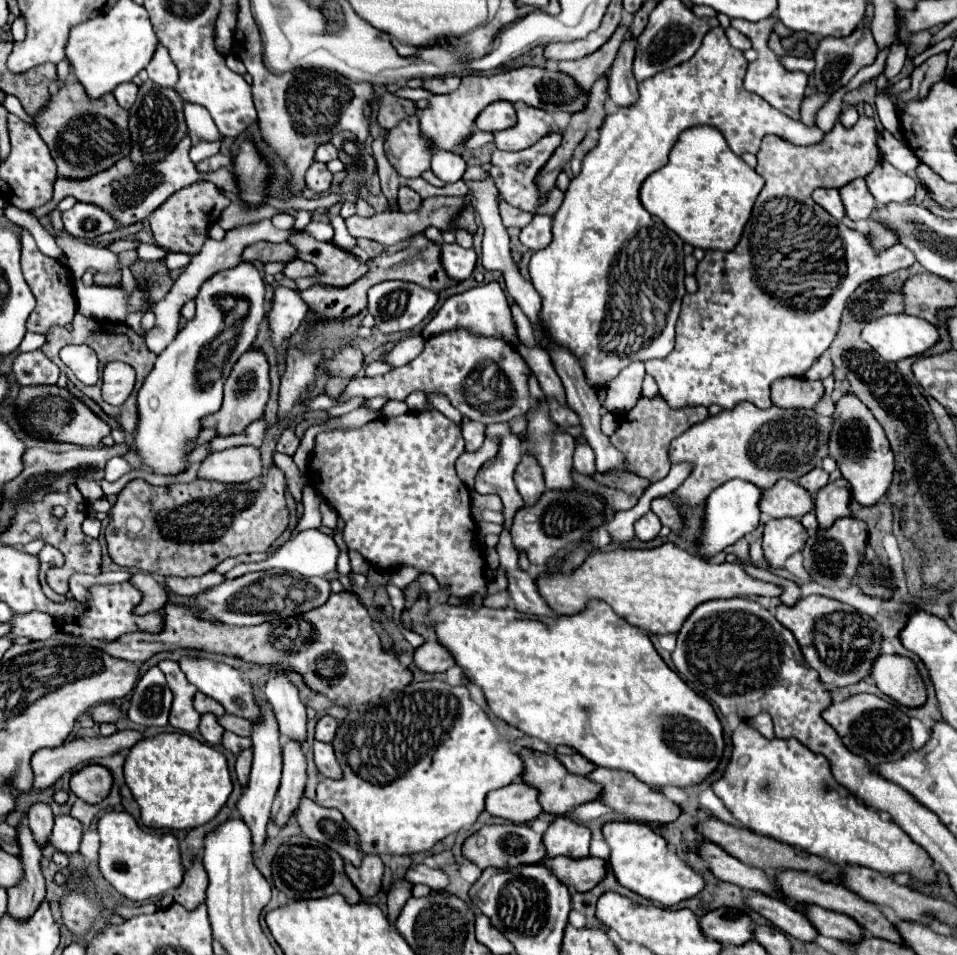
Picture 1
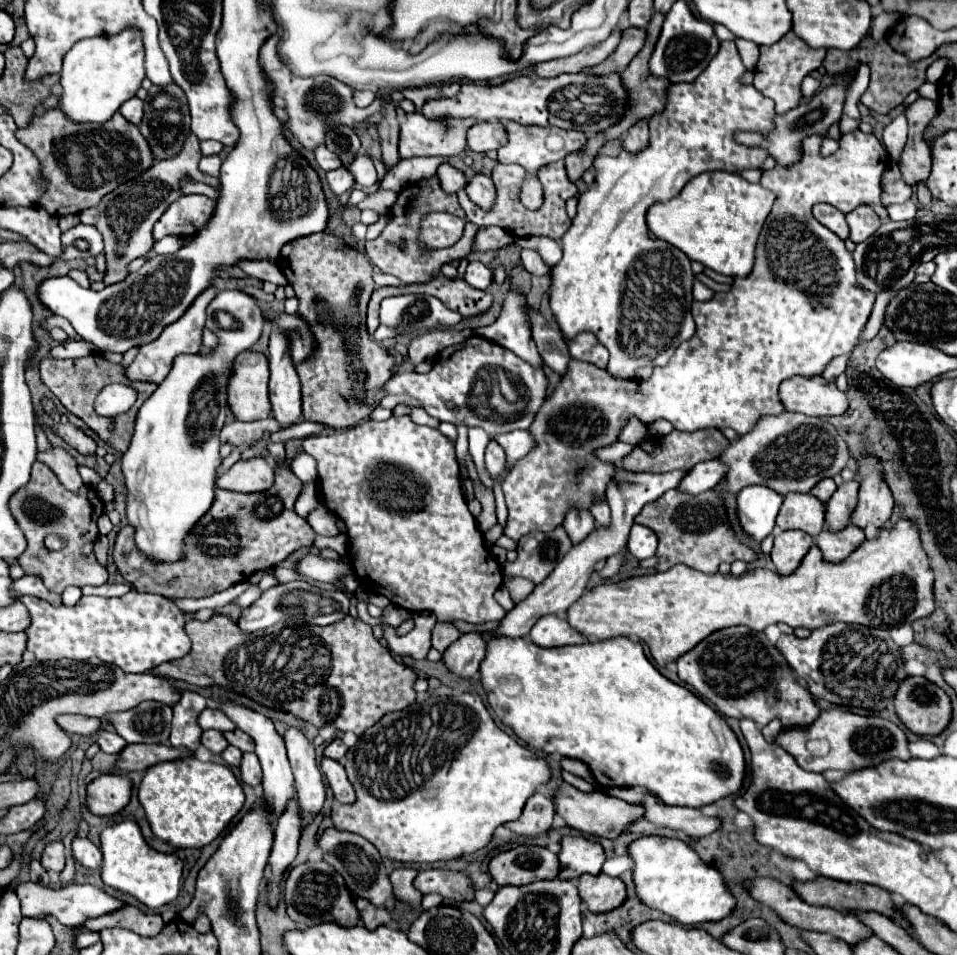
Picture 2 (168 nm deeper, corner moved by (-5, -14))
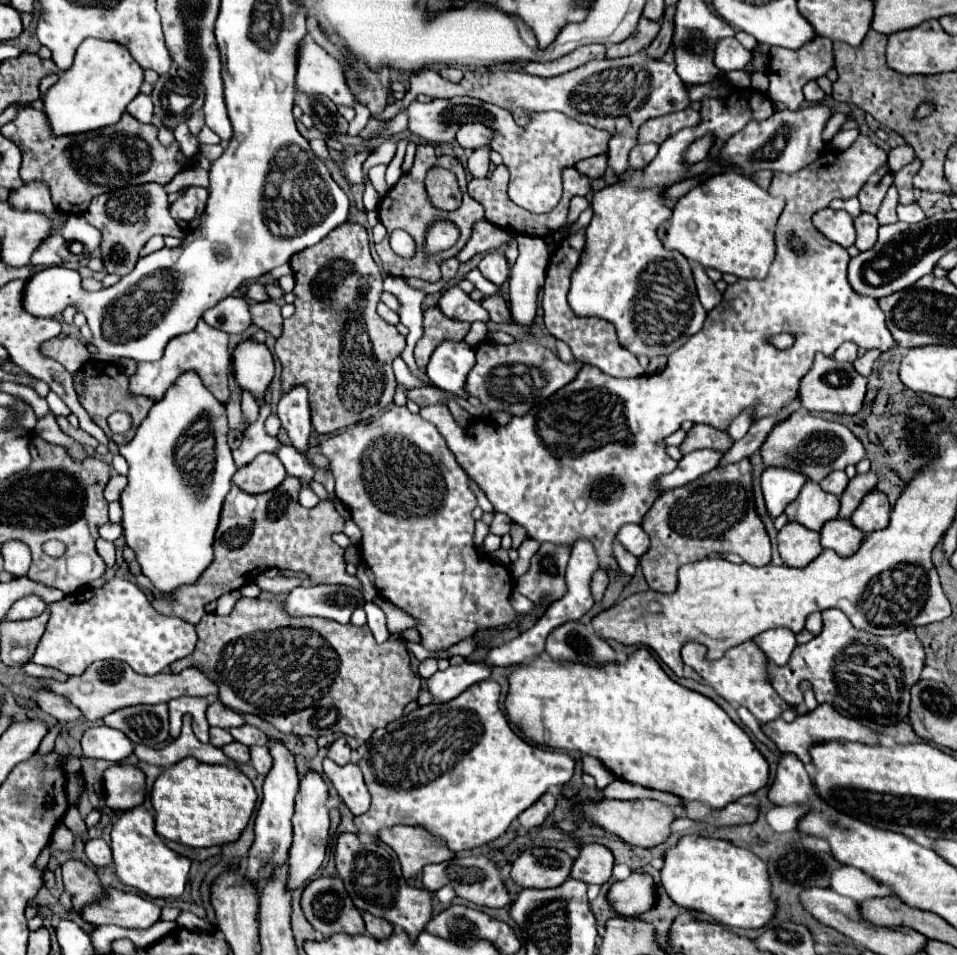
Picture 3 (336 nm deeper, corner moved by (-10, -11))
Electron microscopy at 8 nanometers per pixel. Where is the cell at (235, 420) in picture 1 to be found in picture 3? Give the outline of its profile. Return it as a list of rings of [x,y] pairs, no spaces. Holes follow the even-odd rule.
[[[244,341],[232,355],[232,369],[236,385],[262,399],[274,377],[274,357],[264,343]]]

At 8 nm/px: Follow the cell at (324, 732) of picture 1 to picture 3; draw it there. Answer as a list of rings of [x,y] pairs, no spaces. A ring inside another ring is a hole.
[[[344,737],[336,739],[336,741],[328,747],[328,757],[330,757],[332,761],[340,763],[340,765],[350,763],[350,757],[352,757],[350,753],[352,753],[352,749],[348,747],[348,743],[346,743],[346,739],[344,739]]]

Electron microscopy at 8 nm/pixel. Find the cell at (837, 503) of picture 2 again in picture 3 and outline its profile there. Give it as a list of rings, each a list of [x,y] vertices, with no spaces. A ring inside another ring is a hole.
[[[862,473],[862,475],[856,475],[854,479],[850,479],[846,491],[840,497],[840,513],[838,513],[838,517],[842,517],[842,519],[850,517],[854,513],[854,509],[860,505],[862,497],[876,487],[876,481],[878,479],[876,479],[874,473]]]

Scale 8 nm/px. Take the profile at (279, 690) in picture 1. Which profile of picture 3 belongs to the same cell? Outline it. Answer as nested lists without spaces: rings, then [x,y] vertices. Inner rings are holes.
[[[308,769],[302,777],[300,777],[300,791],[296,795],[296,813],[292,817],[294,823],[294,843],[288,851],[288,865],[290,865],[290,879],[288,879],[288,889],[294,889],[302,883],[306,883],[306,879],[310,875],[316,873],[316,869],[322,865],[324,855],[326,855],[326,843],[328,843],[328,829],[330,829],[330,821],[328,821],[328,785],[324,781],[324,777],[312,769]]]

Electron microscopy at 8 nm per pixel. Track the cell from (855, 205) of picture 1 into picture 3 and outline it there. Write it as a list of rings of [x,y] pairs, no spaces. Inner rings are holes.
[[[860,213],[854,219],[854,227],[856,227],[856,243],[854,245],[860,251],[870,249],[876,243],[876,237],[878,237],[878,219],[876,219],[876,215]]]

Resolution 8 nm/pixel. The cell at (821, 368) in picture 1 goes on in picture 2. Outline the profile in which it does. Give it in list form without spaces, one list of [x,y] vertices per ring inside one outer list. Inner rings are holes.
[[[843,354],[843,356],[839,356],[839,358],[833,358],[833,360],[829,362],[829,366],[823,370],[823,374],[821,374],[821,376],[823,376],[825,380],[833,382],[839,374],[843,374],[843,372],[845,372],[847,362],[849,362],[849,356],[847,356],[847,354]]]

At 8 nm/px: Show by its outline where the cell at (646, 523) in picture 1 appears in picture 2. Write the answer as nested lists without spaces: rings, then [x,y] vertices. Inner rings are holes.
[[[635,524],[631,528],[629,540],[627,540],[627,550],[637,560],[645,560],[645,558],[655,556],[655,550],[657,550],[657,536],[655,536],[655,532],[649,530],[647,526]]]

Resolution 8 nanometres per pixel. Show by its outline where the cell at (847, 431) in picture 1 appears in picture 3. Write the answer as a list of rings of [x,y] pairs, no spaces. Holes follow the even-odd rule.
[[[878,489],[870,491],[870,495],[866,495],[862,499],[862,503],[858,505],[858,509],[852,513],[850,521],[856,527],[860,527],[864,533],[884,529],[888,525],[888,521],[890,521],[888,497]]]

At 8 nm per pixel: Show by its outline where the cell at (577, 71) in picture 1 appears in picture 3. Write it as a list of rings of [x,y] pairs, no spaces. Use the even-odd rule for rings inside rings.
[[[640,19],[636,31],[622,43],[616,43],[616,45],[610,45],[608,51],[606,51],[606,59],[618,59],[618,57],[628,57],[628,55],[634,55],[642,49],[646,49],[654,37],[658,35],[660,31],[660,23],[658,21],[650,21],[650,19]]]

